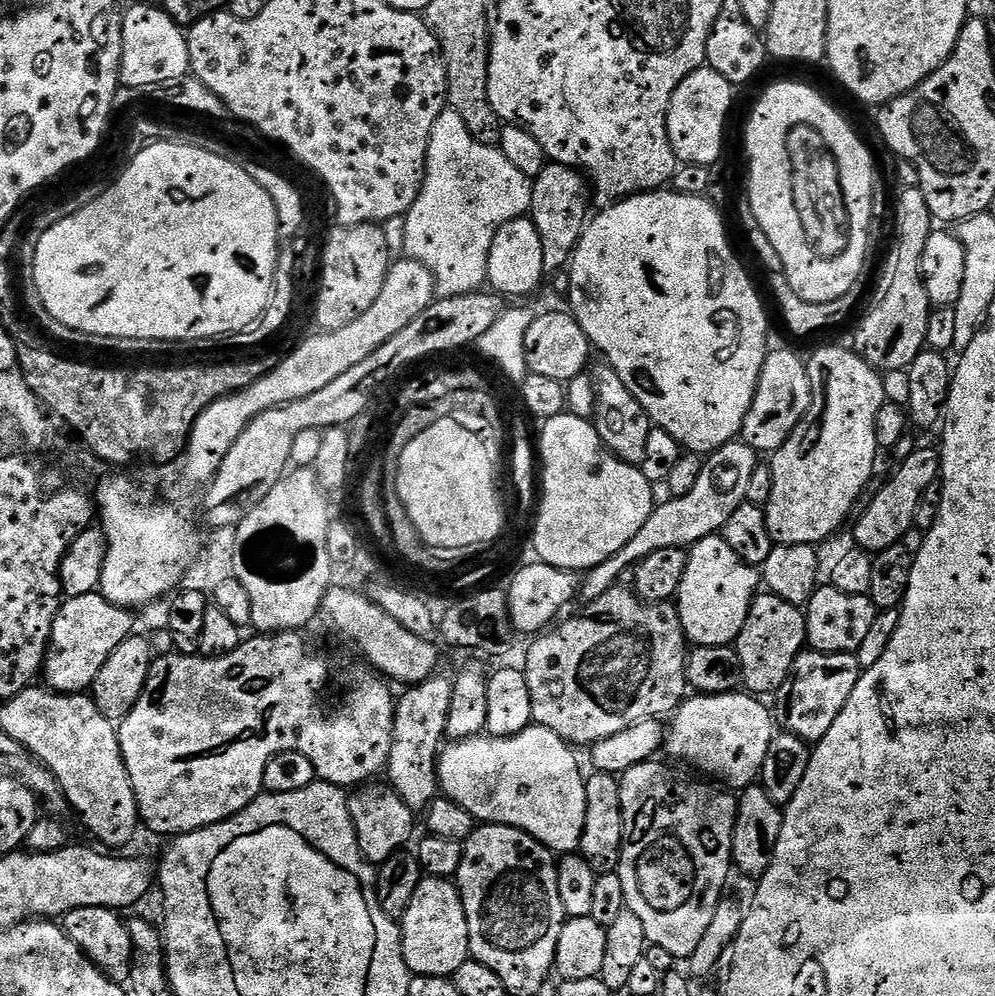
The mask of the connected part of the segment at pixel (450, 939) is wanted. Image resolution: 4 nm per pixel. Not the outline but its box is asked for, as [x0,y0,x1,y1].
[400,876,470,978]

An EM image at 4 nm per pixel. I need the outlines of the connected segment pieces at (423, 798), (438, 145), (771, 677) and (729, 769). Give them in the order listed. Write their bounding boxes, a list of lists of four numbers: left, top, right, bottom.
[[386,674,453,814],[402,110,533,297],[734,594,808,698],[666,690,774,790]]

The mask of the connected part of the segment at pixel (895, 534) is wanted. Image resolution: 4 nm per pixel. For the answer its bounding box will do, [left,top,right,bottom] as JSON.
[856,447,940,554]

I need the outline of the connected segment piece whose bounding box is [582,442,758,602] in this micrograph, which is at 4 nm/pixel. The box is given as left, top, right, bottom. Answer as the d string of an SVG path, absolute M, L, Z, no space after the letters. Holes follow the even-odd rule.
M733 442L724 444L711 453L703 461L701 474L691 487L690 492L684 497L674 496L666 505L653 507L650 518L646 518L646 526L618 550L606 562L591 569L582 580L582 596L585 601L597 600L611 588L617 587L620 575L645 560L654 550L670 550L671 548L691 549L692 545L707 536L715 536L730 522L730 514L738 510L746 502L746 485L750 482L750 474L754 474L758 463L758 453L749 444ZM628 568L628 569L627 569Z

